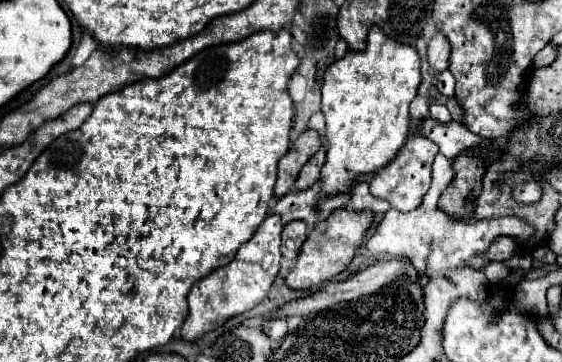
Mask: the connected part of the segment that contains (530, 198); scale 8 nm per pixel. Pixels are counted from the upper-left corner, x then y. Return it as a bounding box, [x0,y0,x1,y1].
[513,181,541,203]

